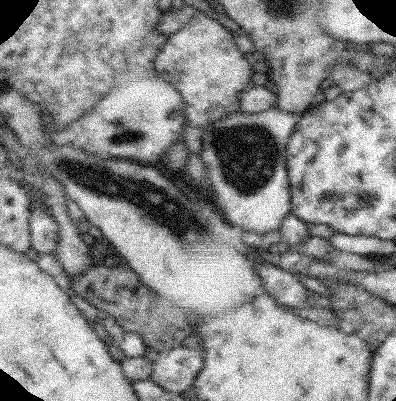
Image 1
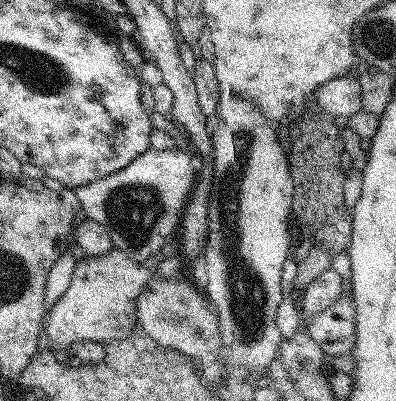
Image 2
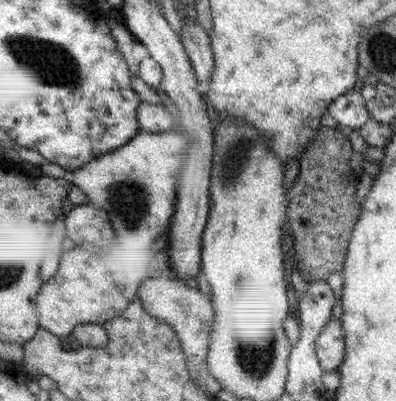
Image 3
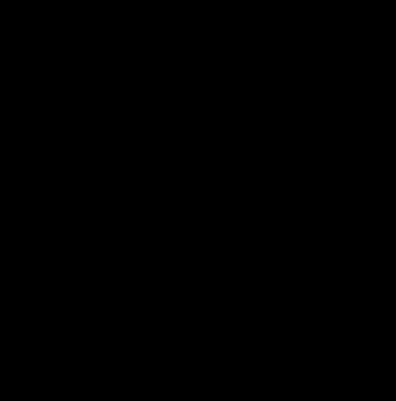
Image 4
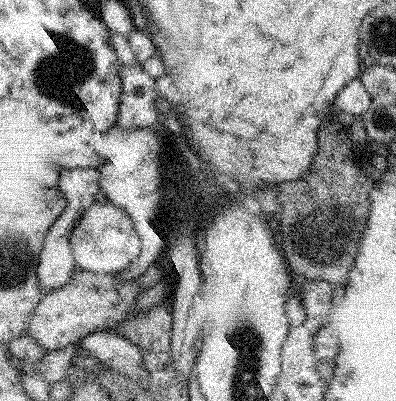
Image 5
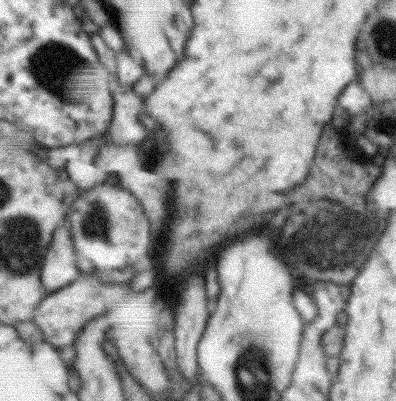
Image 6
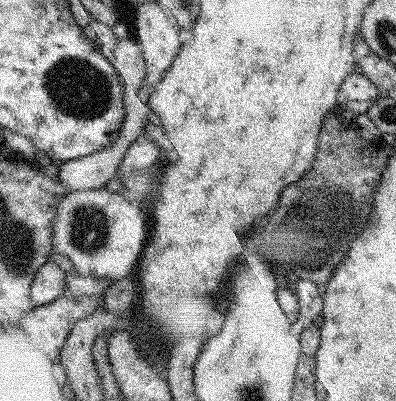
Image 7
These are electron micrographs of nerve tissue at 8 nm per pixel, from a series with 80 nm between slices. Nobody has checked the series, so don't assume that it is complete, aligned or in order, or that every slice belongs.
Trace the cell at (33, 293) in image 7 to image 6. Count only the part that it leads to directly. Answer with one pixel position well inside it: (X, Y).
(58, 269)

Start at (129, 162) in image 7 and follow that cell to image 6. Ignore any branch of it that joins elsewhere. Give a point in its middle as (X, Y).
(126, 128)

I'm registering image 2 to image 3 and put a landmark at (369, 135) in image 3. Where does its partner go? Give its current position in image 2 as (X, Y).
(362, 122)

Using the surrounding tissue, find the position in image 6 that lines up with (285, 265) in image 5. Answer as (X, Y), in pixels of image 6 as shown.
(292, 269)

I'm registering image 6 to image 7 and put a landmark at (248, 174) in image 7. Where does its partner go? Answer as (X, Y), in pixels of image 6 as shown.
(242, 180)

